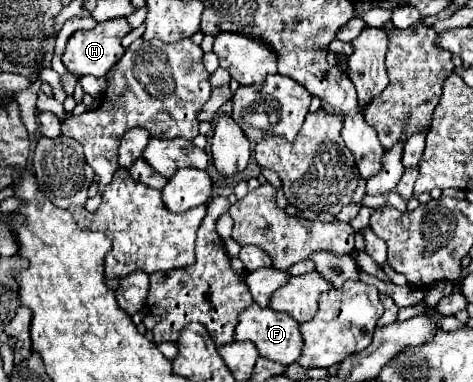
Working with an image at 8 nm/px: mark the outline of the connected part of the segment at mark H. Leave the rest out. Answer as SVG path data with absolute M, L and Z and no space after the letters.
M125 18L121 20L105 20L105 22L99 22L93 30L79 30L75 32L69 42L67 42L67 48L65 48L65 54L63 54L63 64L65 68L75 74L75 76L95 76L95 78L101 78L105 76L115 64L117 60L121 60L123 56L123 46L121 46L121 40L125 34L131 32L131 26L127 24Z

